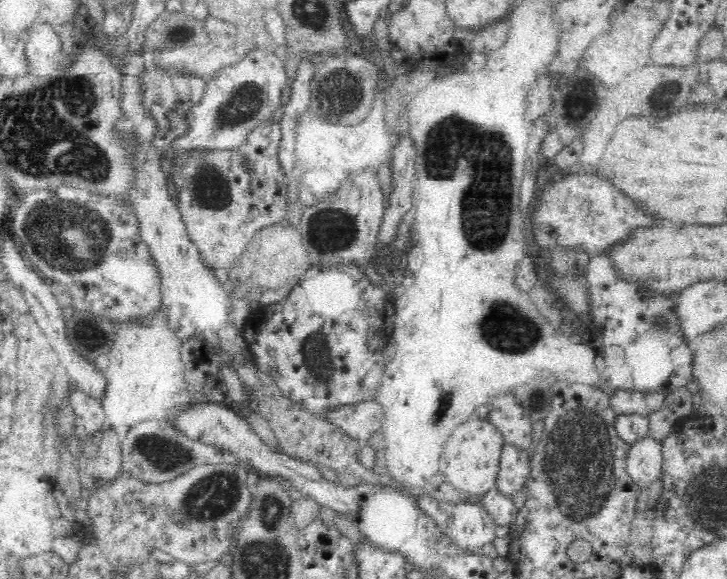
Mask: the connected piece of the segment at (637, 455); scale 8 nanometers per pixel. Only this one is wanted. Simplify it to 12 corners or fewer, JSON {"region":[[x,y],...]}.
{"region":[[653,436],[628,450],[626,470],[649,498],[663,470]]}

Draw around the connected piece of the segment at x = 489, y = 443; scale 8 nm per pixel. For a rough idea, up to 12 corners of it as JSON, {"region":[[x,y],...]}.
{"region":[[469,418],[450,435],[440,468],[456,488],[486,496],[502,433]]}

